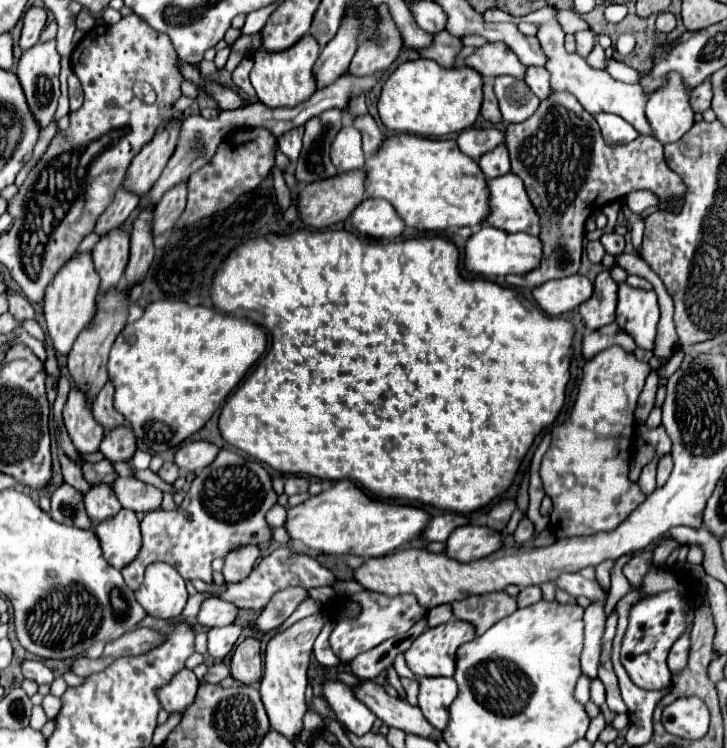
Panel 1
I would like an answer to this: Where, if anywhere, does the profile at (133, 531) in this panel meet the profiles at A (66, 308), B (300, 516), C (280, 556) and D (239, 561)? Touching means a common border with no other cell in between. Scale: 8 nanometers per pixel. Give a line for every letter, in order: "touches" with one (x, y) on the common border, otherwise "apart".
A: apart
B: apart
C: apart
D: apart

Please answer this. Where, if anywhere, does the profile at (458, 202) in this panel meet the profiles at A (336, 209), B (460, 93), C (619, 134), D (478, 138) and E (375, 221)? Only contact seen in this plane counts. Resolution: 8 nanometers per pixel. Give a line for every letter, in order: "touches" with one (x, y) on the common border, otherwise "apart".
A: touches (365, 181)
B: touches (421, 135)
C: apart
D: touches (464, 153)
E: touches (390, 205)

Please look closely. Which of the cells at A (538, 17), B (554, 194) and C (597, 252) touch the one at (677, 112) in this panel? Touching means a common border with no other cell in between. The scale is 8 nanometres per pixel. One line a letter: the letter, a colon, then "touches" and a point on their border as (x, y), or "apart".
A: touches (646, 116)
B: touches (657, 140)
C: apart

